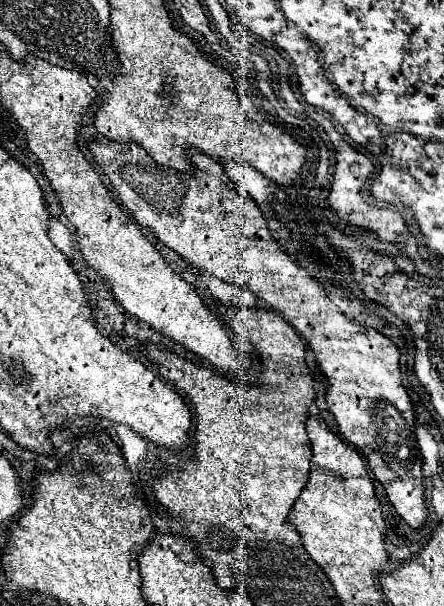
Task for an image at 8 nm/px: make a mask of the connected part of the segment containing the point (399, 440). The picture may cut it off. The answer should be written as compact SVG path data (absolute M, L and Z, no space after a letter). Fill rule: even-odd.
M92 141L90 145L88 145L89 153L94 155L94 161L100 165L100 169L104 171L104 175L112 181L112 187L114 187L114 191L120 195L118 197L118 201L122 201L124 205L126 205L126 209L128 209L128 205L134 205L132 207L132 217L138 217L138 221L142 221L142 225L144 225L144 229L146 229L146 233L148 233L148 237L152 237L152 239L159 239L166 245L166 255L168 255L168 247L170 249L174 249L188 265L192 265L192 267L196 267L198 271L202 271L202 273L210 273L212 277L218 277L218 279L222 279L224 283L230 283L230 285L242 285L242 287L248 287L266 307L270 307L270 309L274 309L280 317L284 317L284 321L288 321L298 333L300 333L300 337L308 343L308 347L316 353L316 363L318 363L318 367L322 369L322 373L328 377L328 381L330 381L330 389L328 389L328 393L326 393L326 401L328 401L328 405L330 405L330 409L332 409L332 413L334 413L334 417L338 419L338 427L340 427L340 433L344 435L344 439L346 441L350 441L360 453L364 453L364 457L366 457L366 463L370 463L370 469L372 469L372 473L376 475L376 479L382 483L382 487L384 487L384 491L386 491L386 495L388 495L388 501L394 505L394 509L398 511L398 515L412 527L412 529L422 529L424 527L424 523L426 523L426 515L428 515L428 509L426 509L426 499L424 499L424 475L422 475L422 453L420 453L420 447L418 447L418 441L416 441L416 409L414 409L414 401L412 401L412 397L410 397L410 393L408 393L408 389L402 385L402 373L400 373L400 349L396 347L396 343L392 343L388 337L384 337L380 331L376 331L374 327L366 327L366 325L360 325L360 323L356 323L356 321L352 321L352 319L348 319L330 299L328 299L328 295L324 295L324 289L320 287L320 283L316 281L316 279L312 279L304 269L300 269L298 267L298 263L286 253L286 251L282 251L280 249L280 243L276 241L276 239L264 239L264 237L256 237L256 235L238 235L238 221L240 223L246 223L246 227L248 227L248 223L254 223L254 221L260 221L262 223L262 211L258 209L258 211L254 211L252 213L252 217L250 217L250 203L252 205L256 205L256 201L252 201L252 197L250 197L250 193L248 191L244 191L244 189L240 189L228 175L226 175L226 171L224 171L224 167L216 161L216 159L212 159L212 157L208 157L208 155L204 154L198 149L190 149L188 153L190 153L190 161L196 165L196 173L194 173L194 177L190 177L190 175L184 175L184 173L178 173L178 171L174 171L174 169L166 169L164 165L158 165L156 161L152 161L152 159L146 159L146 151L142 151L140 149L140 145L126 145L126 143L100 143L98 141ZM232 197L242 197L242 205L238 205L238 213L234 213L234 217L232 217ZM230 217L232 217L232 221L234 221L234 229L230 229L230 233L234 233L234 245L222 245L222 249L206 249L206 227L208 225L222 225L222 227L230 227L232 225L232 221L230 221Z

